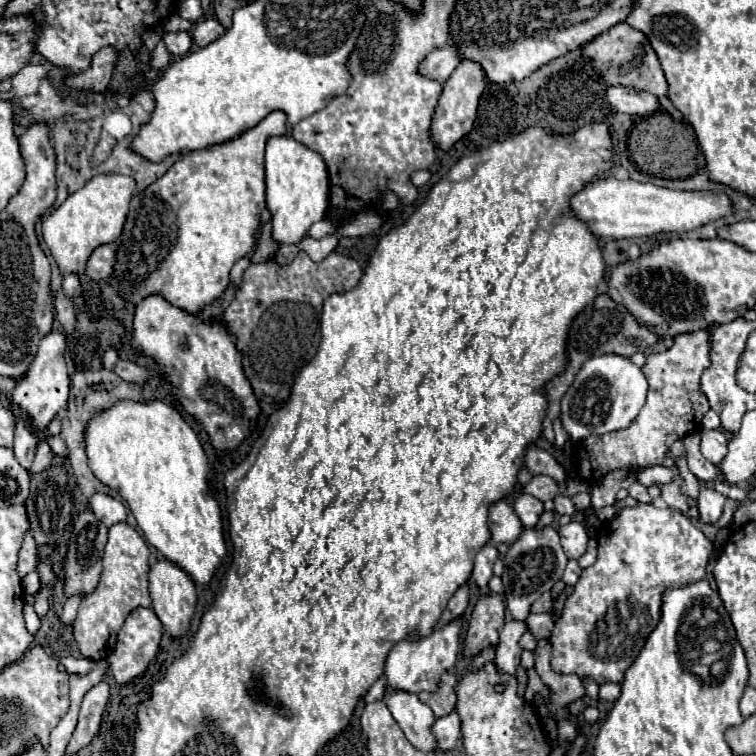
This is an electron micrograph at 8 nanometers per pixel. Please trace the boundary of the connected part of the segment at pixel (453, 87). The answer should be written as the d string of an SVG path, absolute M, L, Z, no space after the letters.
M460 62L458 68L454 70L454 74L444 82L444 90L440 94L434 118L432 118L432 126L430 126L430 140L434 142L436 148L440 150L450 150L462 136L466 136L472 130L474 118L476 118L476 110L478 110L478 100L484 92L484 88L488 86L486 76L482 72L482 68L476 62Z

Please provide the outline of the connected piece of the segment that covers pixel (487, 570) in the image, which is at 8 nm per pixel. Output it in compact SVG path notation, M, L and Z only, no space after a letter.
M486 544L478 552L476 562L474 562L474 572L472 572L472 578L474 578L478 588L486 588L488 586L488 580L492 578L492 566L494 566L496 558L498 558L498 550L494 548L494 544Z

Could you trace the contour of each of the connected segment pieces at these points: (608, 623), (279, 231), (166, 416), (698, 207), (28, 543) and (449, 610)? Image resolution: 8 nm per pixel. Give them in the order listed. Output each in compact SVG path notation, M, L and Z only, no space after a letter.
M640 504L636 508L624 508L612 522L606 524L598 538L596 562L582 570L574 592L566 598L562 616L554 622L552 636L552 670L560 674L576 674L580 680L592 678L598 684L622 682L626 668L642 650L648 634L660 620L660 594L666 588L686 586L706 576L708 556L714 552L712 542L702 534L694 522L678 510L656 508L652 504Z
M290 132L272 136L266 142L266 204L272 212L276 242L292 244L302 240L310 226L324 218L328 210L328 190L328 168L316 150L302 146Z
M116 402L112 408L96 412L86 430L86 454L94 476L118 492L132 510L144 538L170 562L182 568L196 584L208 586L226 556L222 514L218 502L208 492L208 458L196 432L184 422L178 410L164 402Z
M612 176L584 186L578 194L572 196L570 204L574 214L584 220L592 234L598 238L638 238L686 232L734 212L732 202L724 192L672 190L636 180L616 180Z
M30 528L26 530L26 538L20 550L20 560L18 560L18 574L24 578L26 574L30 574L36 568L38 562L38 552L36 552L36 542L34 536L30 534Z
M462 584L462 586L454 592L454 596L450 598L446 610L442 612L440 622L438 622L438 628L444 626L444 624L448 624L448 622L452 622L452 620L458 618L458 616L462 616L462 614L466 612L468 604L470 604L470 586L468 586L468 584Z

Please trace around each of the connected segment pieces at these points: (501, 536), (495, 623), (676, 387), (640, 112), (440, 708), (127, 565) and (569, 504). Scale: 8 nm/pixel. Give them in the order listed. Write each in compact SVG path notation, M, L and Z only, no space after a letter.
M496 502L490 506L490 516L488 516L488 526L492 530L492 542L504 542L504 544L514 544L518 540L518 534L522 534L524 526L520 518L514 514L514 508L510 502Z
M500 594L482 596L470 616L464 656L474 656L482 648L498 644L498 632L504 626L504 602Z
M698 330L694 334L680 334L666 352L650 354L642 372L648 380L648 398L640 414L626 430L610 432L604 436L590 436L582 442L580 474L586 484L594 486L616 468L654 466L662 464L664 454L674 440L684 438L700 430L702 416L710 410L706 396L700 390L700 376L710 366L710 330Z
M612 86L606 90L606 100L616 112L642 118L660 110L660 102L654 94L644 90L634 90L628 86Z
M444 672L440 678L440 684L438 684L438 690L436 692L420 692L418 698L424 704L428 704L438 718L448 716L456 706L456 694L454 694L456 682L458 682L458 678L452 672Z
M120 522L110 528L108 544L102 556L102 576L98 586L92 594L88 594L80 608L74 622L74 638L84 658L102 660L108 658L116 644L116 634L122 628L126 616L138 608L150 608L150 592L148 592L148 556L150 550L144 538L126 522Z
M564 496L554 498L554 510L556 510L556 514L568 514L568 516L572 516L574 512L578 512L576 506L574 506L574 502L570 498L564 498Z

